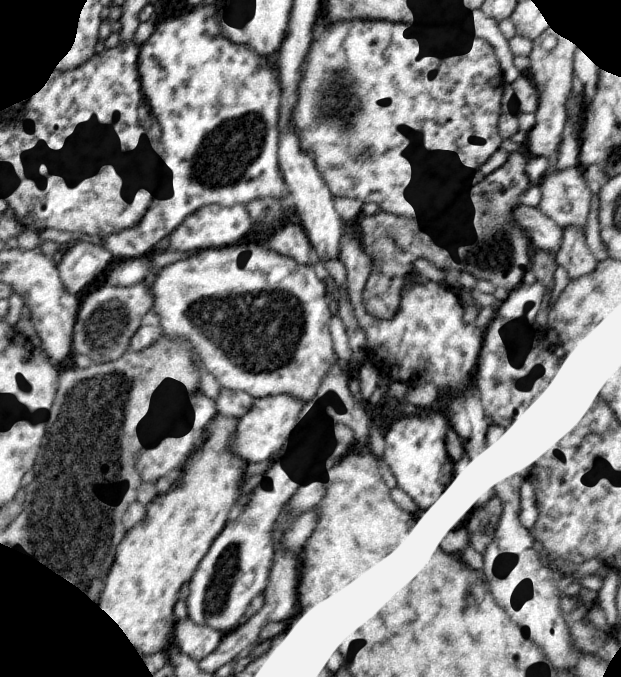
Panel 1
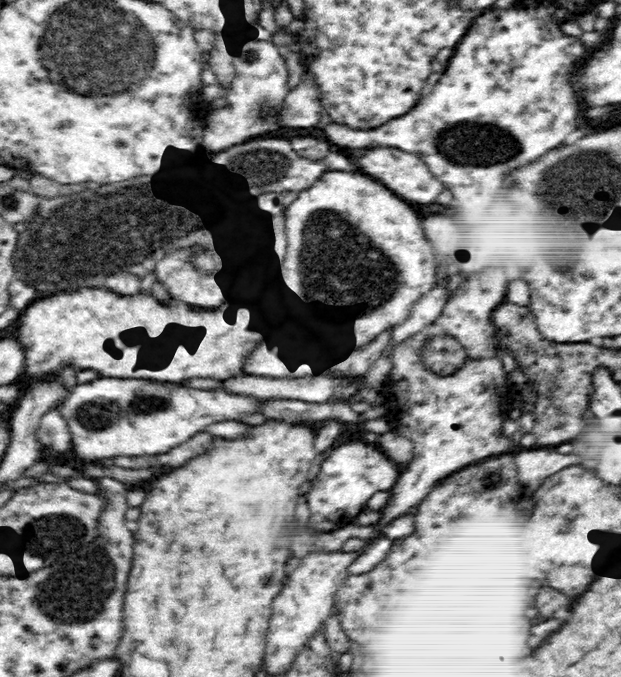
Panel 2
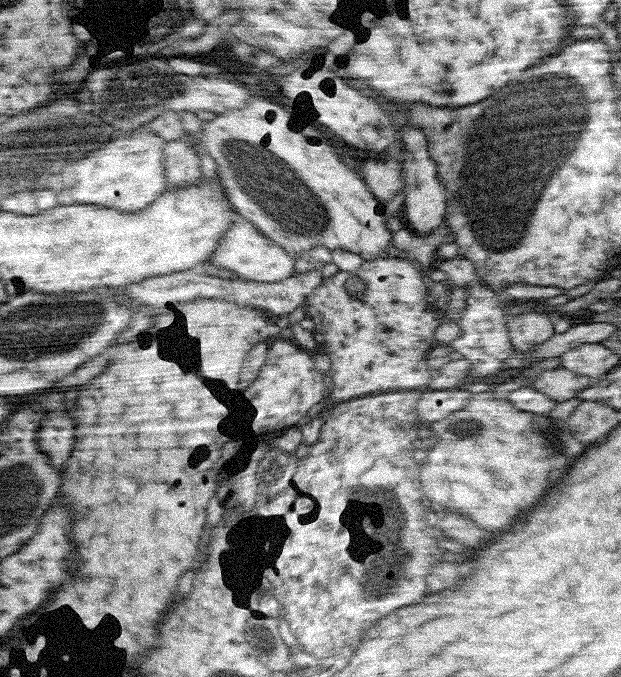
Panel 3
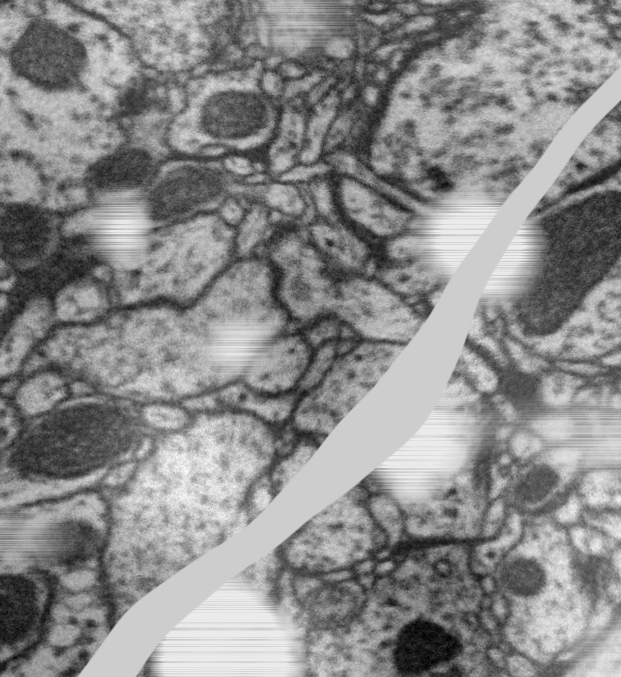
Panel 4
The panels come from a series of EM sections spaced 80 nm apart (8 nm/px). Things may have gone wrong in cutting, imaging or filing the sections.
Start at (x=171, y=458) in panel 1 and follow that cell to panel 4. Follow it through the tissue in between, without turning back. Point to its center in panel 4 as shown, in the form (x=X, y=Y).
(x=179, y=262)

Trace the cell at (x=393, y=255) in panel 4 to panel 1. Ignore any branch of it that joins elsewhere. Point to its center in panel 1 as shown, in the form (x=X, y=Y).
(x=292, y=240)

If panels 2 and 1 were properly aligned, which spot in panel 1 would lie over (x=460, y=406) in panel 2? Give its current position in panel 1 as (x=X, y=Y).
(x=424, y=322)

